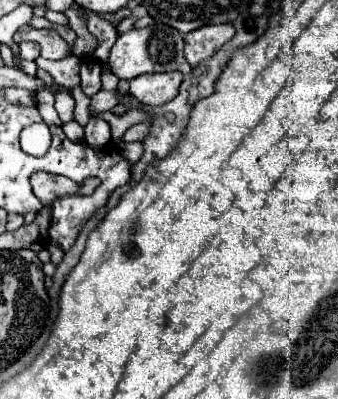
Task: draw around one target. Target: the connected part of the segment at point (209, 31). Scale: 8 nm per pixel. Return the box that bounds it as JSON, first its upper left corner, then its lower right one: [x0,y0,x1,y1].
[183,24,235,66]

